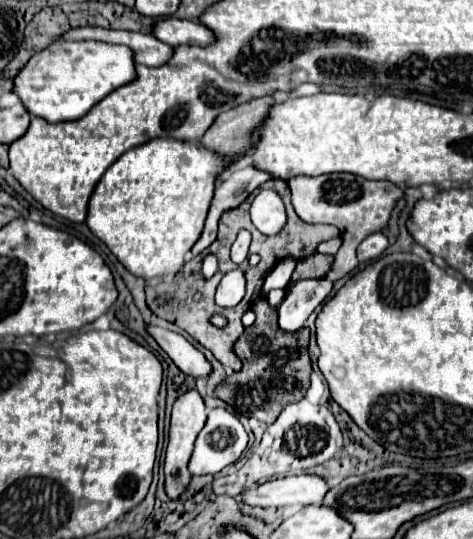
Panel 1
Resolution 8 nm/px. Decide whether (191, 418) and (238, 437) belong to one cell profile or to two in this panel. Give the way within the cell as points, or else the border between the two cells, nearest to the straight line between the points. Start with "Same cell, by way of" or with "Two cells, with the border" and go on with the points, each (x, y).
Two cells, with the border (193, 476), (189, 471), (188, 464), (192, 459), (197, 437), (200, 435), (201, 429), (204, 429), (206, 425), (208, 411)

